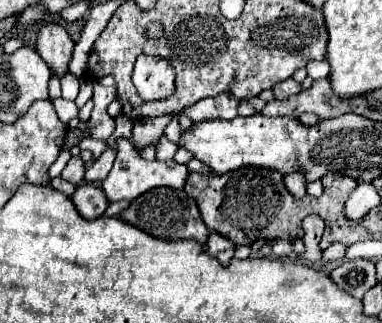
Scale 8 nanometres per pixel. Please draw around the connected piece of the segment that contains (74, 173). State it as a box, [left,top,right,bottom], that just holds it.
[61,157,85,185]

